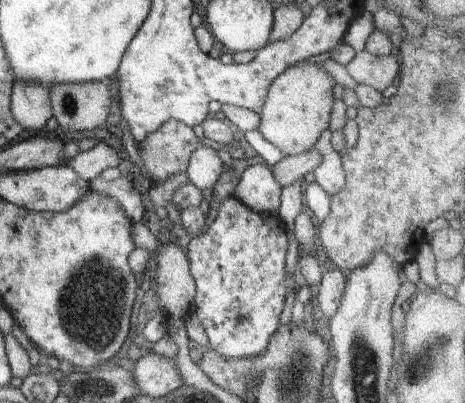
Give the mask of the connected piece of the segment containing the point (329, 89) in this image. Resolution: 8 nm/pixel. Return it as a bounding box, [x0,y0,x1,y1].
[258,59,336,157]

